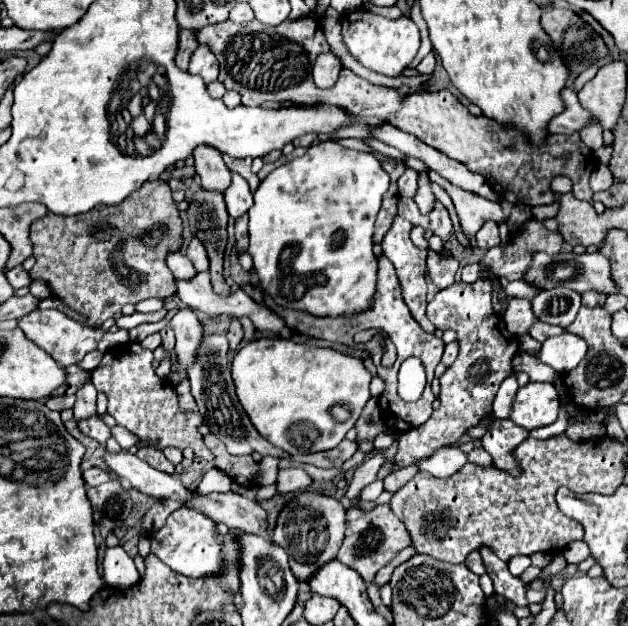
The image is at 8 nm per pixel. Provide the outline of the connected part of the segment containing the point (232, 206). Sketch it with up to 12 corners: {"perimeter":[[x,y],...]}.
{"perimeter":[[231,172],[223,192],[229,216],[239,218],[253,206],[249,184]]}

